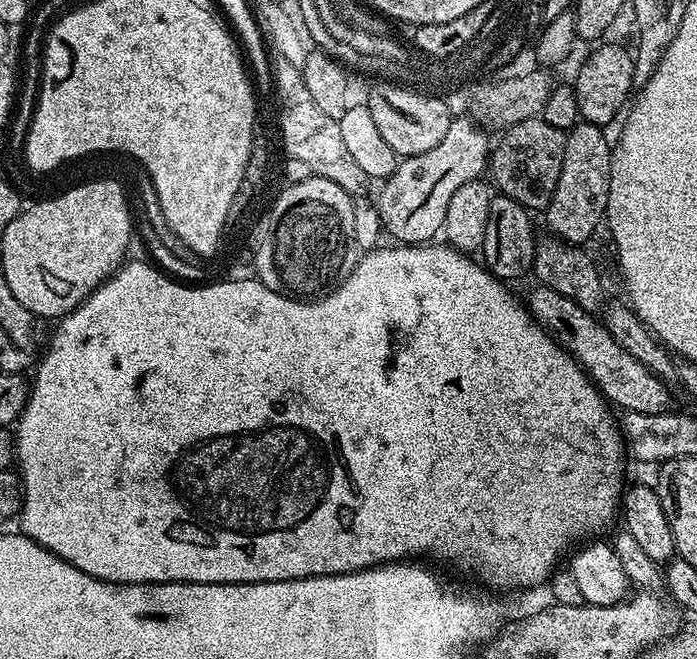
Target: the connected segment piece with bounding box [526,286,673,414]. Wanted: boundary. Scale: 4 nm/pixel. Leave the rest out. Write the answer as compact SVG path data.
M535 287L526 295L528 311L575 358L609 405L638 414L662 414L673 407L669 385L642 366L634 354L622 350L622 346L614 342L610 330L606 330L606 326L593 313L566 298L566 294L558 294L558 290Z

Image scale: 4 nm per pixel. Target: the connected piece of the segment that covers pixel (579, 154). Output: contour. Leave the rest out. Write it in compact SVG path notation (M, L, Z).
M577 121L565 135L562 172L555 194L544 210L547 228L557 239L577 246L583 245L607 215L610 174L612 173L612 144L599 125Z

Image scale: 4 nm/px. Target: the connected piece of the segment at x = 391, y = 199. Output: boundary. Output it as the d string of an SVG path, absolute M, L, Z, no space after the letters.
M457 115L448 127L446 138L442 138L434 150L403 157L397 163L394 174L379 185L380 200L375 201L375 206L380 211L383 231L396 239L393 241L418 245L435 241L446 222L446 206L450 206L450 198L454 198L458 186L485 175L490 164L488 132L469 120Z

